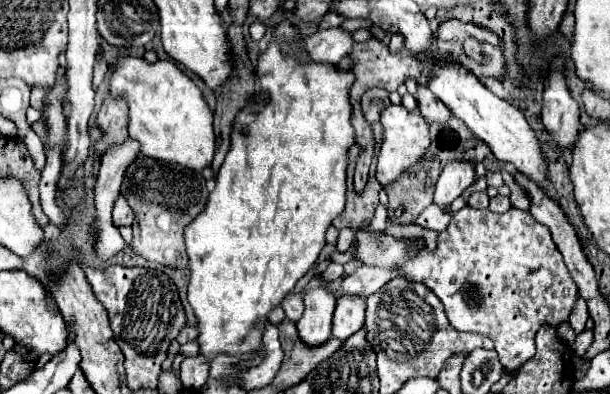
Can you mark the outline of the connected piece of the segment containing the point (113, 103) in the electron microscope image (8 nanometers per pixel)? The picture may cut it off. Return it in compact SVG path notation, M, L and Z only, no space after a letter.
M123 96L107 98L99 110L97 126L107 134L107 138L95 144L95 152L101 156L105 148L123 142L127 138L127 122L129 122L129 106Z

